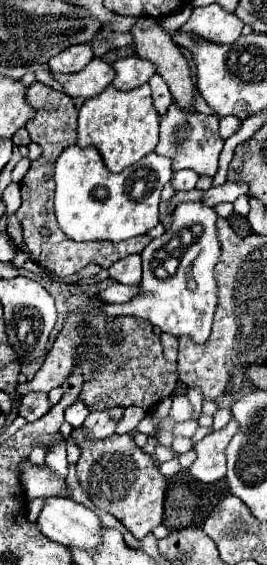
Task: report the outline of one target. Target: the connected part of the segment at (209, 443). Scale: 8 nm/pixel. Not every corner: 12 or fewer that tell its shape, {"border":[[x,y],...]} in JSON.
{"border":[[235,418],[195,444],[189,472],[199,482],[217,482],[227,472]]}

